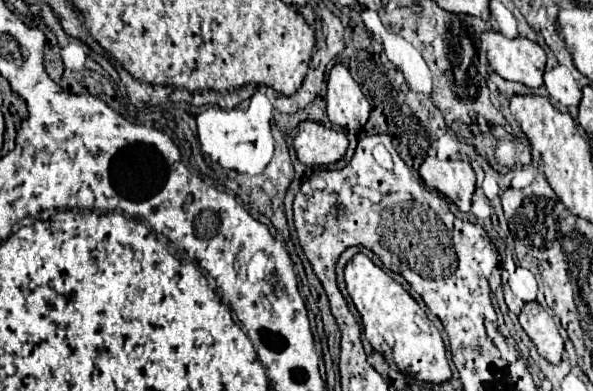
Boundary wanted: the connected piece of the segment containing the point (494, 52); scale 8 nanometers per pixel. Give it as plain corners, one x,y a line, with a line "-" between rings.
501,32
481,34
481,48
487,54
489,66
505,80
521,82
529,88
543,84
545,72
545,50
523,36
507,38

